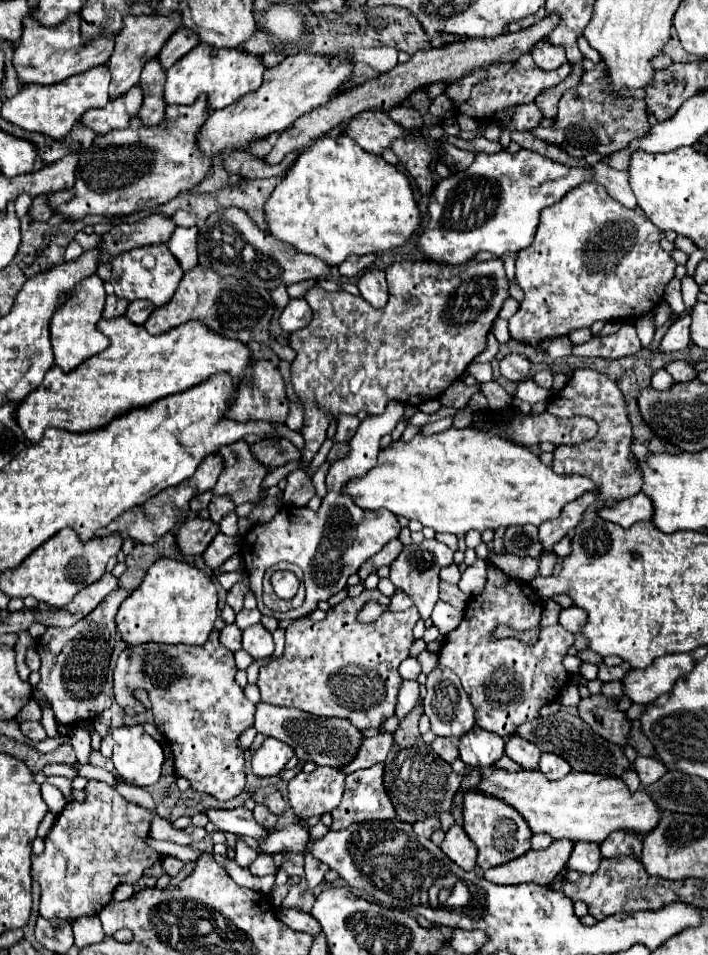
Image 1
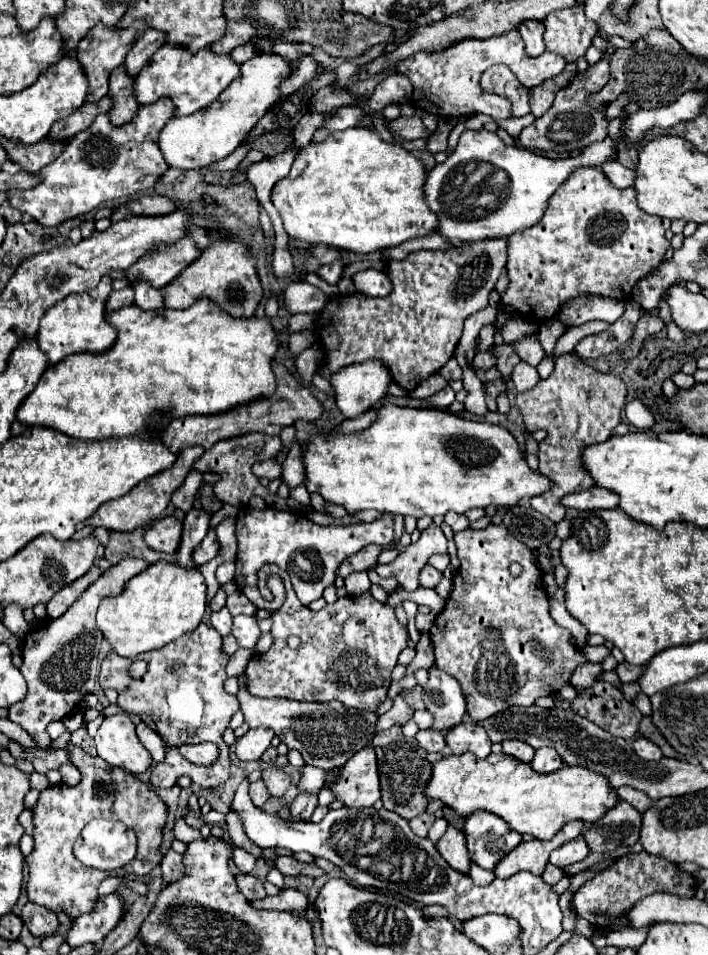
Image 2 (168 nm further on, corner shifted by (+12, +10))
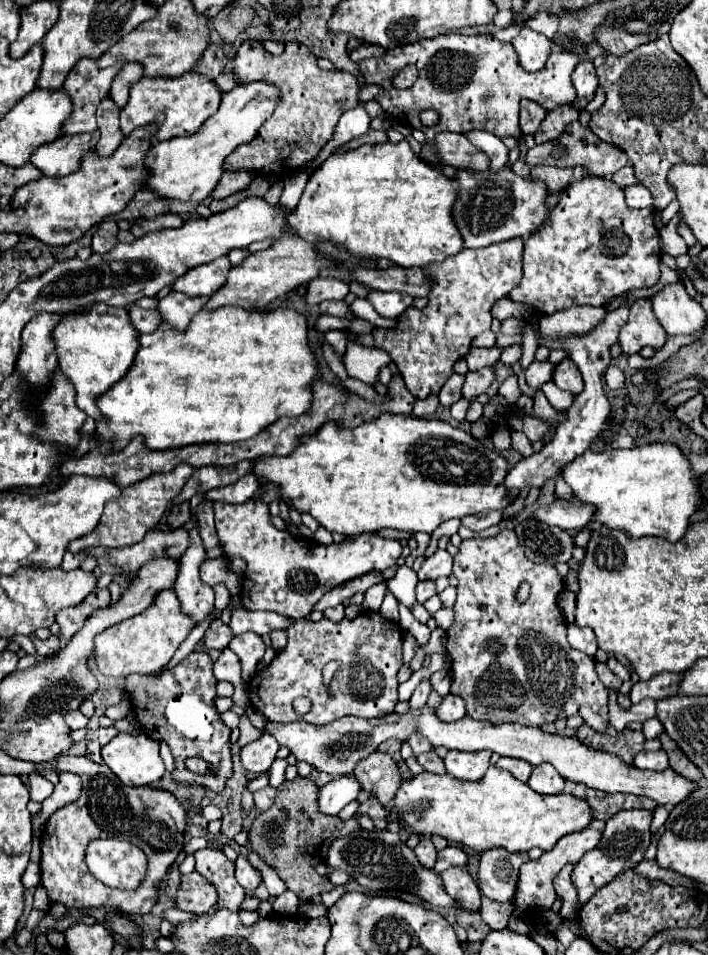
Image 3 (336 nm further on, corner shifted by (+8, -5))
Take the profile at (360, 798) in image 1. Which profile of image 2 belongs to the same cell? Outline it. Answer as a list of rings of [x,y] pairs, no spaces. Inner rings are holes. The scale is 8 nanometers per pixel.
[[[366,746],[362,752],[356,752],[344,766],[342,772],[332,786],[332,792],[342,800],[346,806],[374,806],[380,800],[380,780],[378,780],[378,766],[376,766],[376,752],[372,746]]]

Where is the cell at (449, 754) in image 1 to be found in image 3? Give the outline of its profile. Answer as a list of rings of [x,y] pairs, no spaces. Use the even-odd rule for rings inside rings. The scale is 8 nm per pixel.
[[[436,751],[420,753],[420,755],[416,757],[416,761],[418,761],[418,763],[420,763],[428,773],[436,773],[436,775],[446,773],[446,769],[444,769],[444,761],[436,755]]]

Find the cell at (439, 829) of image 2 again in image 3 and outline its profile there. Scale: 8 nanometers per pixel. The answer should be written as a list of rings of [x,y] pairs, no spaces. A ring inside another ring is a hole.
[[[448,845],[446,849],[438,851],[438,861],[436,861],[436,867],[434,867],[438,873],[442,873],[448,867],[454,867],[454,865],[460,865],[460,867],[466,865],[466,853],[458,845]]]

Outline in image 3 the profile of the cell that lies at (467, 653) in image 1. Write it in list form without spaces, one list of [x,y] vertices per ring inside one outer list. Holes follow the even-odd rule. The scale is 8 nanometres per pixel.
[[[504,529],[496,537],[464,539],[454,557],[454,575],[458,579],[458,599],[454,603],[454,623],[446,633],[446,655],[452,671],[450,693],[466,701],[468,715],[490,723],[522,723],[530,727],[540,727],[560,717],[580,715],[592,729],[606,731],[608,689],[598,679],[592,657],[574,651],[566,641],[566,621],[558,609],[558,595],[564,589],[564,579],[556,569],[526,559],[516,533]],[[522,581],[528,581],[532,589],[530,597],[518,603],[514,593]]]

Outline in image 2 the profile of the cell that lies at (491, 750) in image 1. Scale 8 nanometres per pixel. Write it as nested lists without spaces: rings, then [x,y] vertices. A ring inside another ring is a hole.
[[[462,722],[446,732],[446,744],[452,754],[472,752],[476,758],[486,758],[490,754],[490,738],[482,726],[476,722]]]

